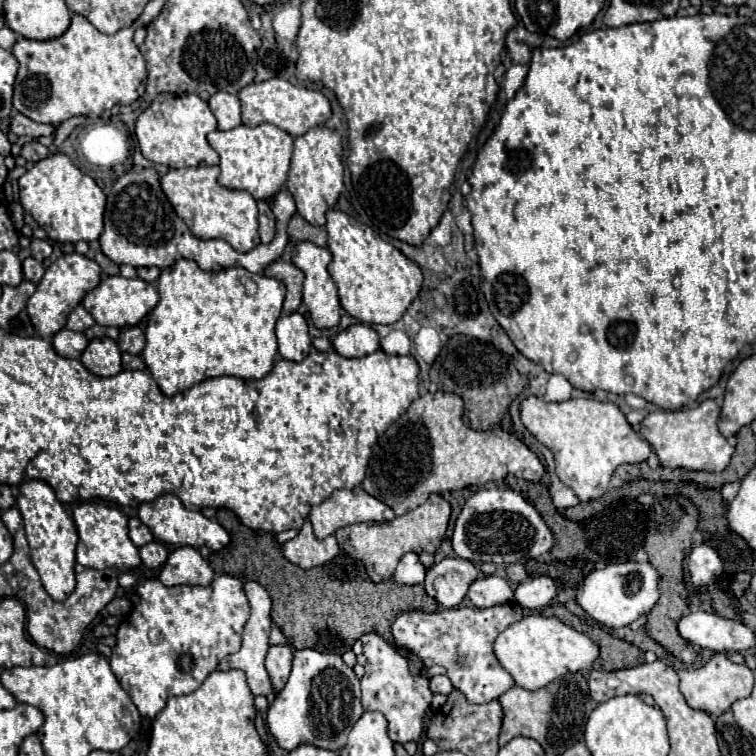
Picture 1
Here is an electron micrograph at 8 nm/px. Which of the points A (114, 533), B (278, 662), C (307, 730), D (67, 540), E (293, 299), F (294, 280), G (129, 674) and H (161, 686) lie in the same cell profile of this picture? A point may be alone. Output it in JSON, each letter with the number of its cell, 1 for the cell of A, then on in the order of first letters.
{"A":1,"B":2,"C":3,"D":4,"E":5,"F":5,"G":6,"H":6}

